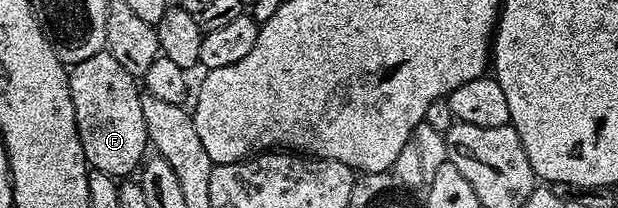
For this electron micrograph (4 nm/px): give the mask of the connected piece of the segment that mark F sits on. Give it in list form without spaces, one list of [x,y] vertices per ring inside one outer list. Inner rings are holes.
[[[105,49],[94,53],[94,57],[86,57],[86,61],[71,64],[68,88],[70,101],[74,101],[82,153],[89,168],[117,177],[131,176],[128,174],[132,170],[133,174],[145,162],[150,151],[146,120],[142,117],[142,91],[137,80]]]

